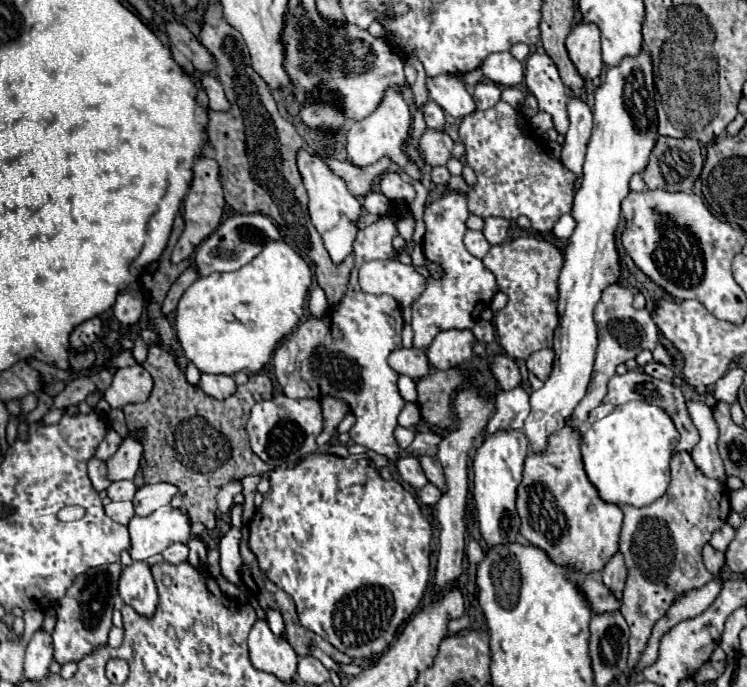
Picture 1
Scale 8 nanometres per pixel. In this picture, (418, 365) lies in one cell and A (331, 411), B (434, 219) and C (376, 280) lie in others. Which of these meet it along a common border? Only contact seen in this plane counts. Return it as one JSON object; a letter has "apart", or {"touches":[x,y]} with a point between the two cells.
{"A":"apart","B":{"touches":[419,348]},"C":"apart"}

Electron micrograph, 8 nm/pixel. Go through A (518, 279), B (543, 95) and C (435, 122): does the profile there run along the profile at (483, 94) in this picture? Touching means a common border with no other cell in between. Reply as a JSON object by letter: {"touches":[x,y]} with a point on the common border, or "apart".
{"A":"apart","B":"apart","C":"apart"}

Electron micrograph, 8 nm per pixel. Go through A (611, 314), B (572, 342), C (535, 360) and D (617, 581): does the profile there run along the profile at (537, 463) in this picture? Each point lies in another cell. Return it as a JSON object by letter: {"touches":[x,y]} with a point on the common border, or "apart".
{"A":{"touches":[573,429]},"B":{"touches":[547,441]},"C":"apart","D":{"touches":[609,560]}}

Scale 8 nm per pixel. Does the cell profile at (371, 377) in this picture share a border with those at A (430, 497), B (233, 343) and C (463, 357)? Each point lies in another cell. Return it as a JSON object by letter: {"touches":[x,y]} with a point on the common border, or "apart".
{"A":"apart","B":{"touches":[285,337]},"C":"apart"}

